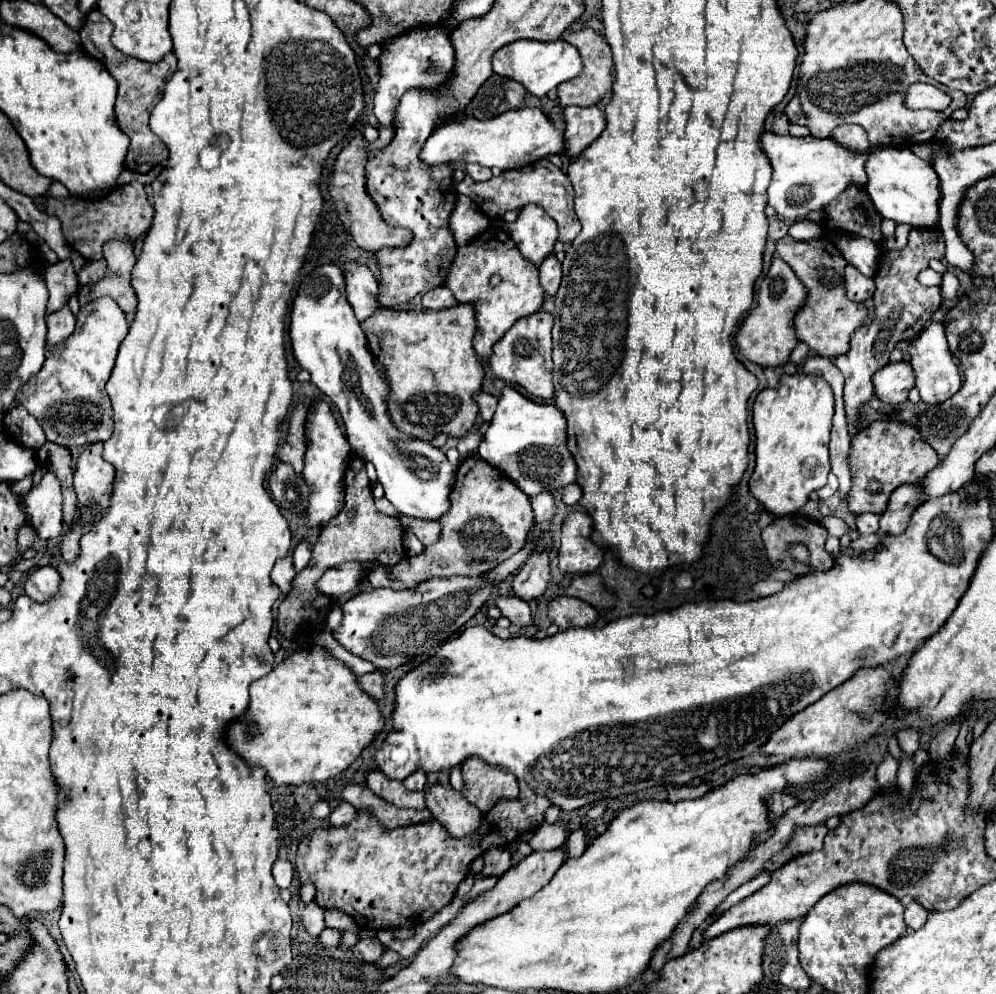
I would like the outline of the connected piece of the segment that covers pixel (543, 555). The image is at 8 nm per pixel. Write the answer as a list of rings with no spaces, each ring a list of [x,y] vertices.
[[[542,532],[536,540],[534,554],[526,560],[524,568],[514,578],[514,594],[522,600],[534,600],[544,594],[550,582],[550,566],[548,566],[548,552],[552,548],[552,534]]]

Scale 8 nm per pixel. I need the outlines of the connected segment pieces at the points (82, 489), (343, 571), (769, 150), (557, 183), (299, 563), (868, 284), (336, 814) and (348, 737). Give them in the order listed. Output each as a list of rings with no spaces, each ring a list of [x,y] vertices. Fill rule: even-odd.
[[[102,442],[88,446],[74,470],[74,490],[78,496],[76,512],[106,512],[114,482],[114,466],[102,458]]]
[[[348,562],[348,564],[340,564],[336,568],[326,570],[326,574],[322,574],[322,578],[316,582],[316,590],[320,594],[338,598],[340,594],[352,592],[354,586],[358,586],[358,580],[362,576],[366,576],[370,572],[370,568],[366,568],[360,562]]]
[[[764,132],[760,136],[760,146],[772,166],[772,182],[768,186],[768,206],[772,206],[786,220],[802,220],[812,210],[822,210],[826,202],[832,202],[842,194],[852,182],[856,186],[866,184],[864,164],[870,152],[854,154],[852,150],[838,148],[830,138],[794,138],[790,134],[778,136]]]
[[[538,160],[532,166],[524,166],[520,170],[506,170],[500,176],[494,176],[486,182],[474,182],[466,174],[464,180],[456,186],[456,190],[460,194],[470,196],[480,206],[480,210],[488,218],[494,218],[494,220],[502,218],[508,210],[518,210],[526,204],[538,204],[546,210],[546,214],[550,218],[556,220],[558,230],[560,230],[560,236],[558,236],[560,242],[570,244],[582,228],[574,213],[574,190],[571,182],[568,180],[568,176],[562,170],[558,170],[550,160]]]
[[[298,544],[298,546],[296,546],[296,550],[294,550],[294,554],[292,554],[296,572],[300,572],[300,570],[304,570],[304,568],[308,566],[308,558],[310,558],[310,552],[312,552],[312,550],[308,548],[308,544]]]
[[[846,266],[846,274],[844,274],[844,288],[846,288],[846,296],[852,302],[866,302],[874,296],[876,286],[872,278],[866,278],[864,274],[858,274],[858,270],[854,270],[852,266]]]
[[[342,802],[342,804],[338,804],[338,806],[330,812],[328,820],[330,820],[332,826],[346,826],[346,824],[354,818],[354,814],[356,814],[354,806],[350,806],[348,802]]]
[[[312,648],[312,652],[298,650],[286,656],[268,676],[252,682],[250,698],[250,718],[258,724],[258,734],[246,736],[246,724],[236,722],[228,730],[228,744],[246,762],[266,768],[268,778],[274,784],[324,782],[336,776],[346,770],[384,728],[382,712],[376,700],[360,688],[358,676],[322,648]]]

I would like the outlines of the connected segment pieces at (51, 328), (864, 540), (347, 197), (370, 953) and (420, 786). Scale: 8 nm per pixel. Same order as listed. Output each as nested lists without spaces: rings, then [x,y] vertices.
[[[64,304],[60,310],[48,314],[46,326],[48,326],[48,344],[50,346],[62,344],[74,332],[74,326],[76,326],[76,318],[70,312],[68,304]]]
[[[878,534],[872,536],[860,536],[856,542],[852,542],[852,548],[860,548],[860,550],[876,550],[882,544]]]
[[[358,134],[344,144],[344,148],[340,150],[340,154],[334,162],[329,180],[332,182],[328,182],[328,188],[331,189],[330,194],[335,204],[335,210],[360,248],[364,248],[368,252],[376,252],[386,246],[388,248],[406,246],[408,234],[412,234],[412,232],[402,230],[402,228],[390,228],[386,222],[382,222],[382,216],[378,216],[378,208],[374,206],[374,202],[370,202],[370,196],[364,190],[364,186],[366,186],[364,184],[364,164],[368,160],[366,146],[368,144],[364,142],[364,136]]]
[[[370,938],[370,940],[358,940],[352,946],[352,954],[356,956],[356,960],[360,962],[376,962],[382,954],[384,954],[384,946],[380,944],[378,938]]]
[[[420,768],[414,770],[410,774],[410,778],[404,780],[404,786],[410,788],[410,790],[424,790],[424,786],[426,786],[426,772],[422,772]]]

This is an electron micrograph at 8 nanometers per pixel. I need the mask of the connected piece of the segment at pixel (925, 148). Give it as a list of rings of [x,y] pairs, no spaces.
[[[918,143],[910,146],[911,150],[913,148],[913,153],[916,154],[921,159],[929,162],[933,166],[932,159],[932,149],[930,143]]]

